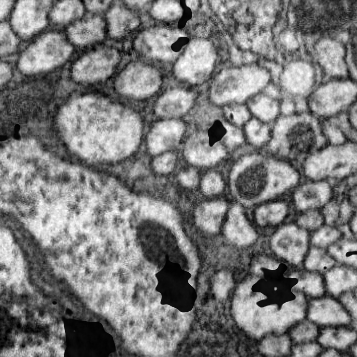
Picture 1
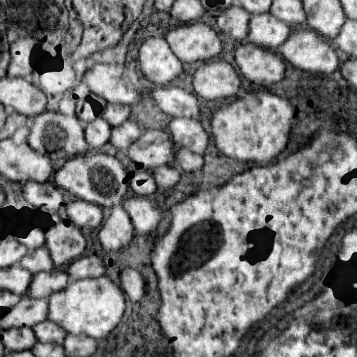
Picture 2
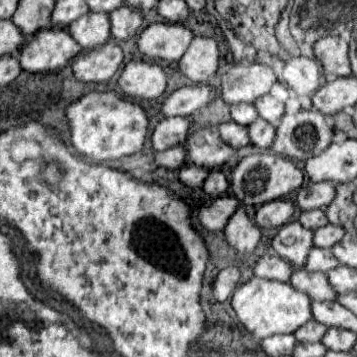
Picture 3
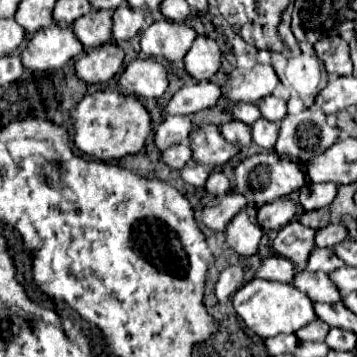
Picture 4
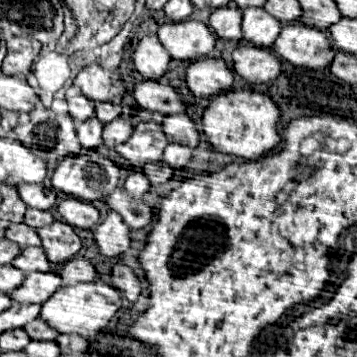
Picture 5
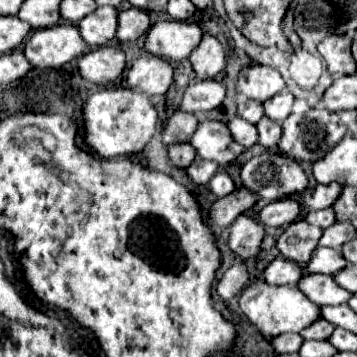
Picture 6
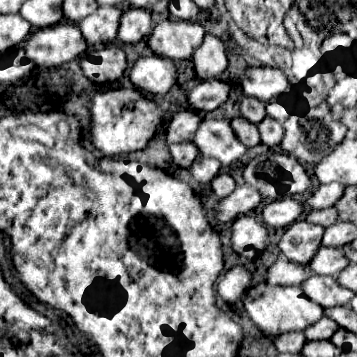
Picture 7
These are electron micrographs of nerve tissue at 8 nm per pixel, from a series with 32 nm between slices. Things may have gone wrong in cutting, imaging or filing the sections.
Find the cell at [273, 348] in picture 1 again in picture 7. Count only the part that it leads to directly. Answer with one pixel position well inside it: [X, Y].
[290, 343]

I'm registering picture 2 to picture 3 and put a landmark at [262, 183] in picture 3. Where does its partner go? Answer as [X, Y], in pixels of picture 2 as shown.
[94, 183]

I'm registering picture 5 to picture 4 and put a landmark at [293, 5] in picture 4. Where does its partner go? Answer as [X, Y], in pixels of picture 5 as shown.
[63, 5]

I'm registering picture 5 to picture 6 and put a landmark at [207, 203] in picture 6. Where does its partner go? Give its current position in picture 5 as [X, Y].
[149, 203]

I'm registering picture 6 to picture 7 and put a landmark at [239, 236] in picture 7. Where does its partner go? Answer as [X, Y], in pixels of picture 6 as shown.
[239, 236]

